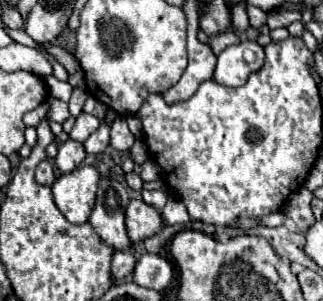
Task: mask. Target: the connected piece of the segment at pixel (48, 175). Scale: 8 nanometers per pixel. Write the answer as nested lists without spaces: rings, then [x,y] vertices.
[[[40,161],[40,165],[36,167],[36,175],[34,175],[34,179],[38,181],[38,183],[42,183],[42,185],[52,185],[54,183],[54,179],[56,179],[56,175],[54,175],[54,169],[52,169],[52,163],[50,161]]]

